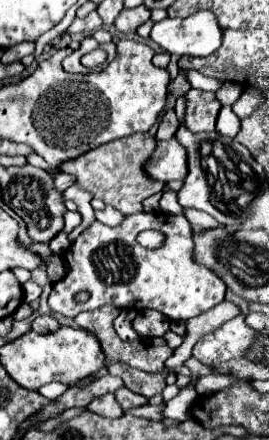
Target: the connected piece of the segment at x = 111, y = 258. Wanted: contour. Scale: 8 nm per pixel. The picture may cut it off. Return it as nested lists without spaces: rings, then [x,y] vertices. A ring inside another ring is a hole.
[[[135,213],[127,215],[125,221],[117,227],[107,227],[99,221],[95,221],[89,231],[85,231],[65,253],[65,259],[71,267],[71,273],[57,281],[49,295],[49,307],[55,313],[61,313],[65,317],[75,317],[81,311],[93,311],[101,305],[115,305],[119,309],[159,309],[163,315],[171,317],[173,321],[187,321],[191,317],[197,317],[205,313],[207,309],[215,307],[225,297],[225,283],[205,265],[193,261],[193,231],[189,221],[183,215],[167,215],[167,213]],[[145,229],[155,229],[165,235],[165,241],[157,249],[145,249],[137,243],[137,235]],[[89,291],[91,299],[87,303],[77,303],[75,293]]]

